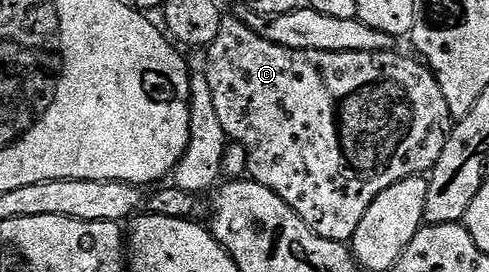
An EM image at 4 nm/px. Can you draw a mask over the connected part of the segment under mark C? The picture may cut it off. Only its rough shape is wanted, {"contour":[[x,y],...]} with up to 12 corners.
{"contour":[[225,16],[203,73],[251,180],[351,242],[427,174],[427,64]]}

